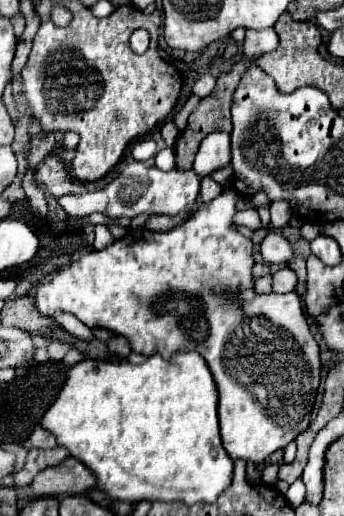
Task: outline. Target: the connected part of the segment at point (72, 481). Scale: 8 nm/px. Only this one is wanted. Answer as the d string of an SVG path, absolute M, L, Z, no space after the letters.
M70 457L64 463L44 469L32 481L32 497L56 497L56 495L82 495L96 485L96 475L90 481L90 469L78 459Z

